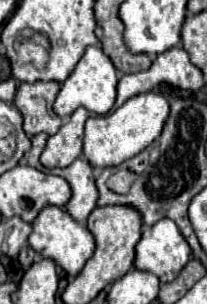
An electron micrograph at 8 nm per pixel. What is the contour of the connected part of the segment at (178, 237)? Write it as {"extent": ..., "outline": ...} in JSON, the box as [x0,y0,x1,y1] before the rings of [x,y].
{"extent":[135,218,191,284],"outline":[[[171,218],[147,228],[135,250],[135,268],[155,274],[163,284],[175,280],[191,258],[191,248]]]}

